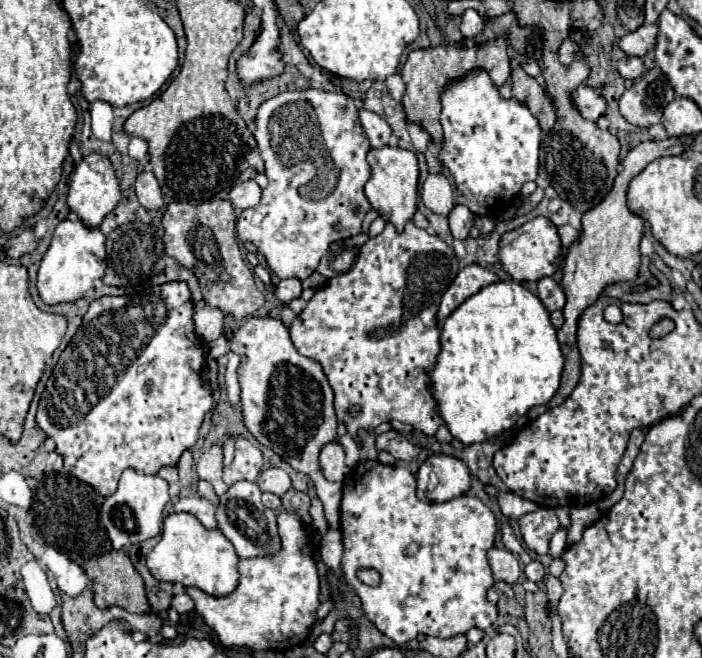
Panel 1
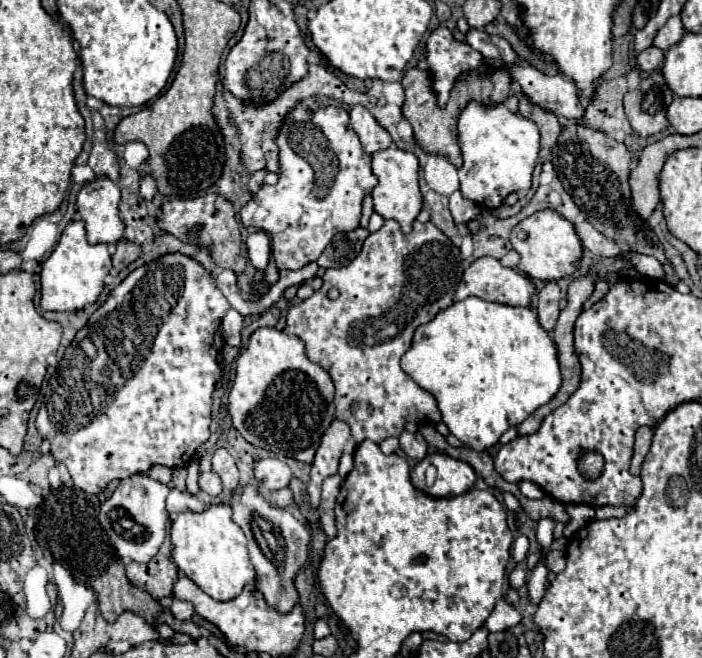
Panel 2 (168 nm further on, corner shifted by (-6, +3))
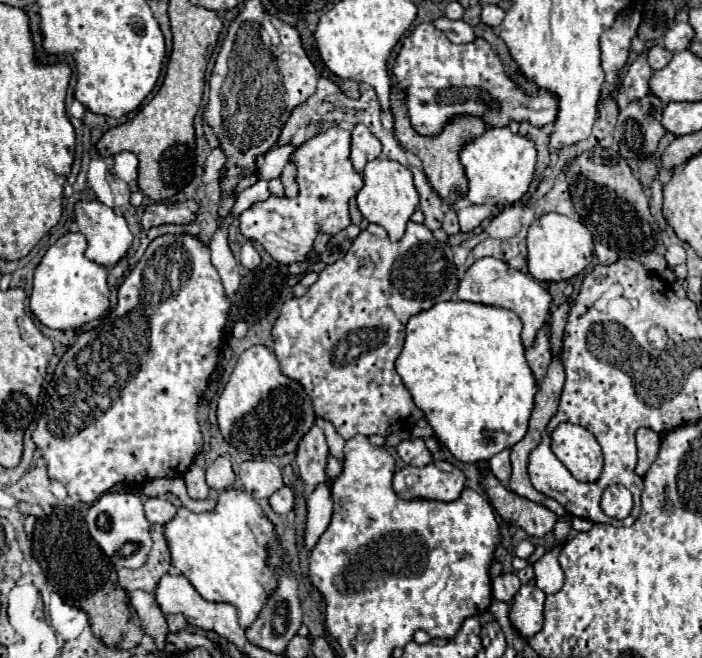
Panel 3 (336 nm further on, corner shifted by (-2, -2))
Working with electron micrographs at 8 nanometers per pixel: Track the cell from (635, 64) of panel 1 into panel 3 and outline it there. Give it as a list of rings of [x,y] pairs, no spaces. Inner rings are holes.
[[[652,44],[652,48],[648,50],[648,64],[652,66],[652,70],[664,68],[670,60],[672,60],[672,52],[668,52],[668,50],[666,50],[664,46],[660,46],[660,44]]]

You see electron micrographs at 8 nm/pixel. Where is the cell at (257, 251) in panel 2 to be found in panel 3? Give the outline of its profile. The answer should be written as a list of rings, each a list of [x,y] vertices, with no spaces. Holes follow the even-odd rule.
[[[246,242],[246,244],[242,246],[242,250],[240,250],[240,262],[242,262],[242,266],[248,268],[248,270],[254,270],[254,268],[260,264],[260,254],[258,254],[258,250],[254,248],[252,242]]]

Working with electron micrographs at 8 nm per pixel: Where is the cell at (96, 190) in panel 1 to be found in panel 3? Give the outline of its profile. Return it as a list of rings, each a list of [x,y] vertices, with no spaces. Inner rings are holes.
[[[98,200],[76,202],[76,222],[88,240],[86,258],[104,268],[112,268],[132,246],[132,232],[124,218]]]

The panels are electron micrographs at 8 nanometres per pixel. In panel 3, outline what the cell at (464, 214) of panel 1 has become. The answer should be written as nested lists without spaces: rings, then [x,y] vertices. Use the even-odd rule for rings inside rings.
[[[448,208],[446,216],[444,216],[444,222],[442,222],[442,230],[444,230],[446,234],[458,234],[458,232],[460,232],[458,218],[456,218],[456,210],[454,210],[454,208]]]

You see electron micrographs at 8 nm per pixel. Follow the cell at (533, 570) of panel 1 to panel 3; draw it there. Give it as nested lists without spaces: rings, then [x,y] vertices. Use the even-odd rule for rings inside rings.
[[[524,584],[514,596],[514,608],[510,608],[510,622],[522,638],[532,638],[542,630],[542,610],[546,594],[534,584]]]

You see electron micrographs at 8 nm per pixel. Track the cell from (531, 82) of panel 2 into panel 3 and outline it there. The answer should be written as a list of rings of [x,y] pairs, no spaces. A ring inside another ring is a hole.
[[[418,24],[406,38],[394,60],[392,76],[406,94],[412,128],[422,136],[436,136],[456,116],[480,116],[488,128],[510,122],[546,126],[556,118],[556,98],[542,90],[538,96],[524,94],[504,72],[498,54],[484,38],[468,44],[450,42],[432,24]]]

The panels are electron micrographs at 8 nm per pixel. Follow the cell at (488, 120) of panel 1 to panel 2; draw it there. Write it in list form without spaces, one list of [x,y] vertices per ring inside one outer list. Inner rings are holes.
[[[470,101],[458,117],[458,145],[464,165],[460,167],[460,191],[466,199],[496,209],[514,191],[528,191],[540,153],[540,131],[532,119],[512,113],[504,103],[484,105]]]

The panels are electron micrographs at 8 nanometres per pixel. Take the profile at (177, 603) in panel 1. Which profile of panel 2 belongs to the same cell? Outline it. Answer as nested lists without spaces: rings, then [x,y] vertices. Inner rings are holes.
[[[174,599],[172,601],[172,607],[170,607],[170,611],[174,613],[174,617],[176,619],[190,619],[192,615],[194,615],[194,605],[192,603],[188,603],[188,601],[180,601],[180,599]]]

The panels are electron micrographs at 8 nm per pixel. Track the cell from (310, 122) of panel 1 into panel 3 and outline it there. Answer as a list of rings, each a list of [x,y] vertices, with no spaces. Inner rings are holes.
[[[334,126],[320,132],[294,152],[298,168],[300,194],[296,198],[270,196],[266,202],[256,202],[240,214],[240,232],[248,240],[256,240],[280,264],[304,262],[312,254],[312,244],[318,230],[336,234],[350,226],[348,200],[364,186],[350,162],[350,130]]]

